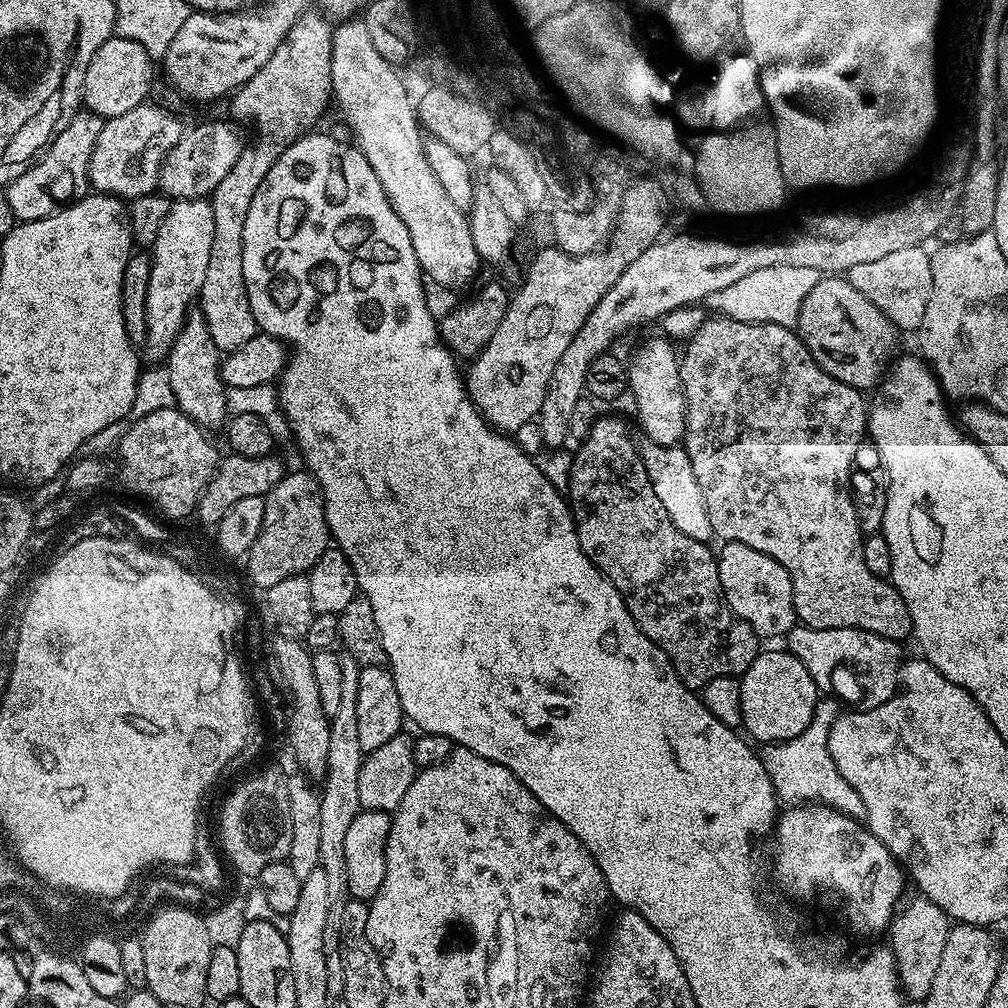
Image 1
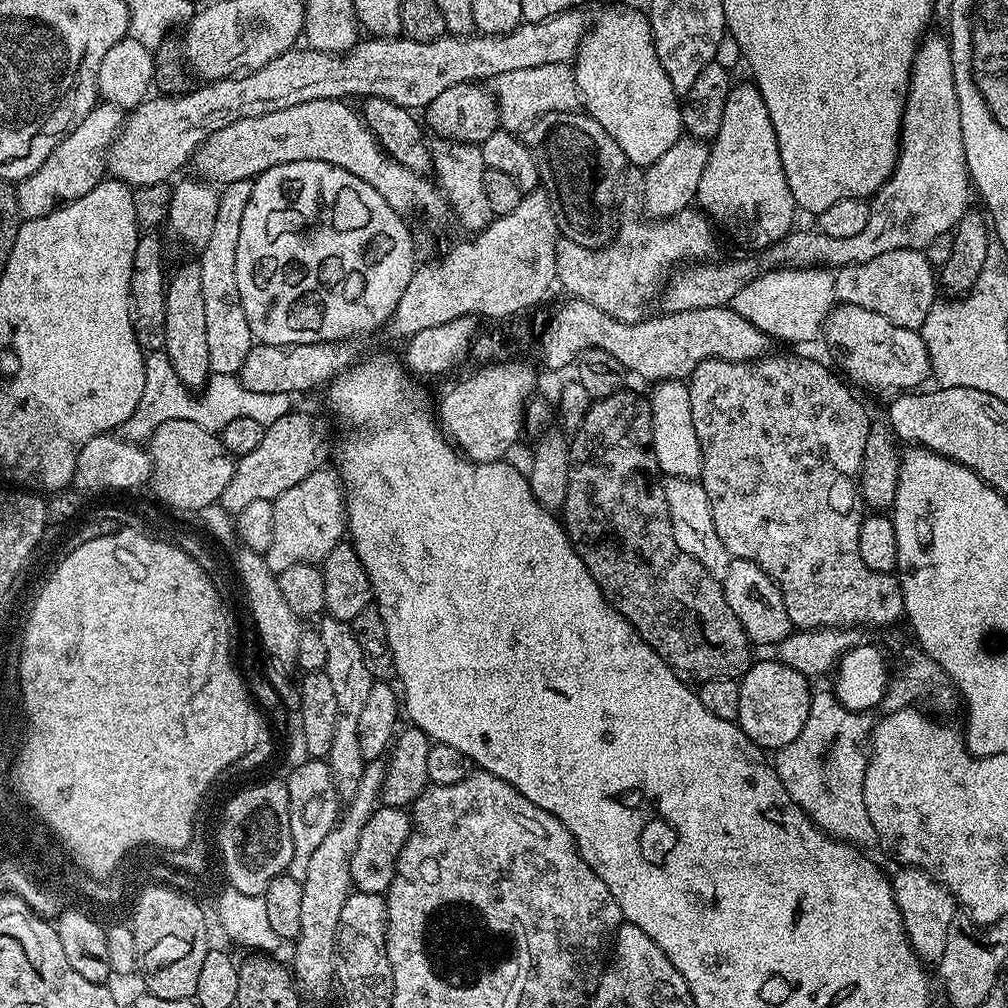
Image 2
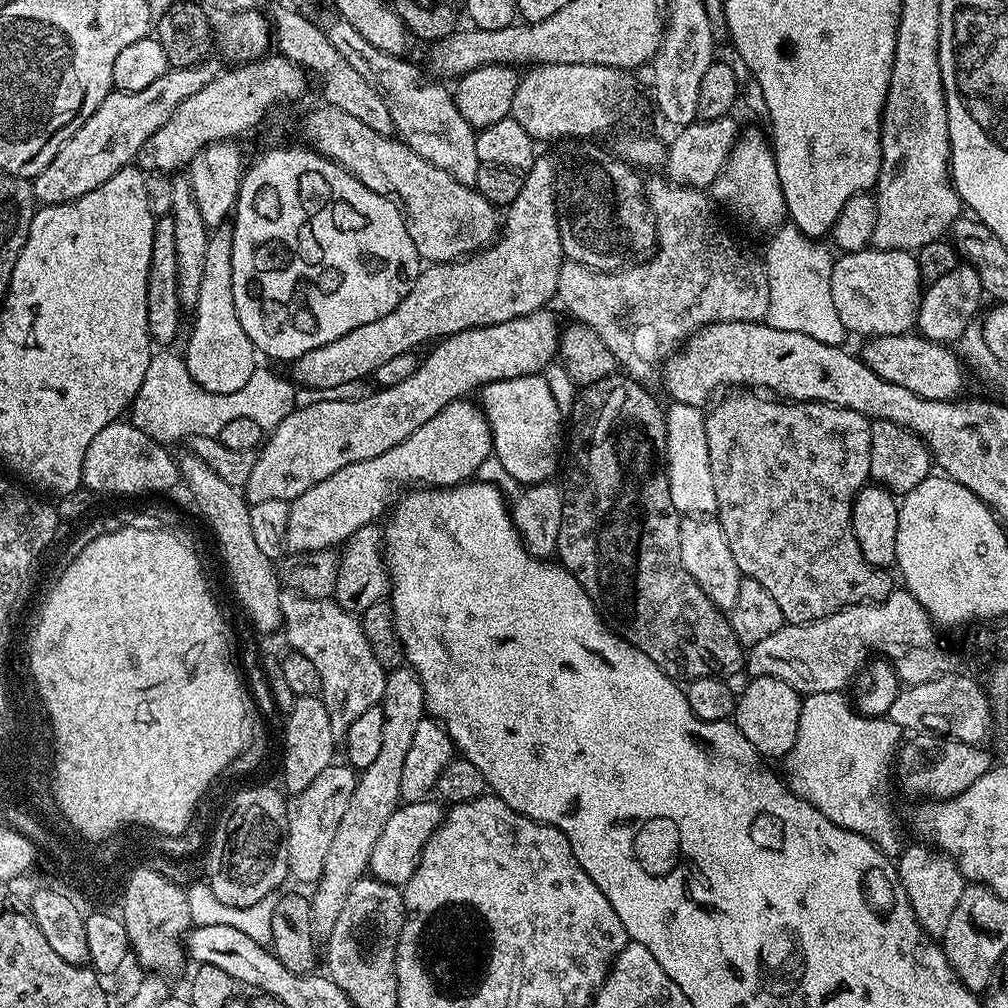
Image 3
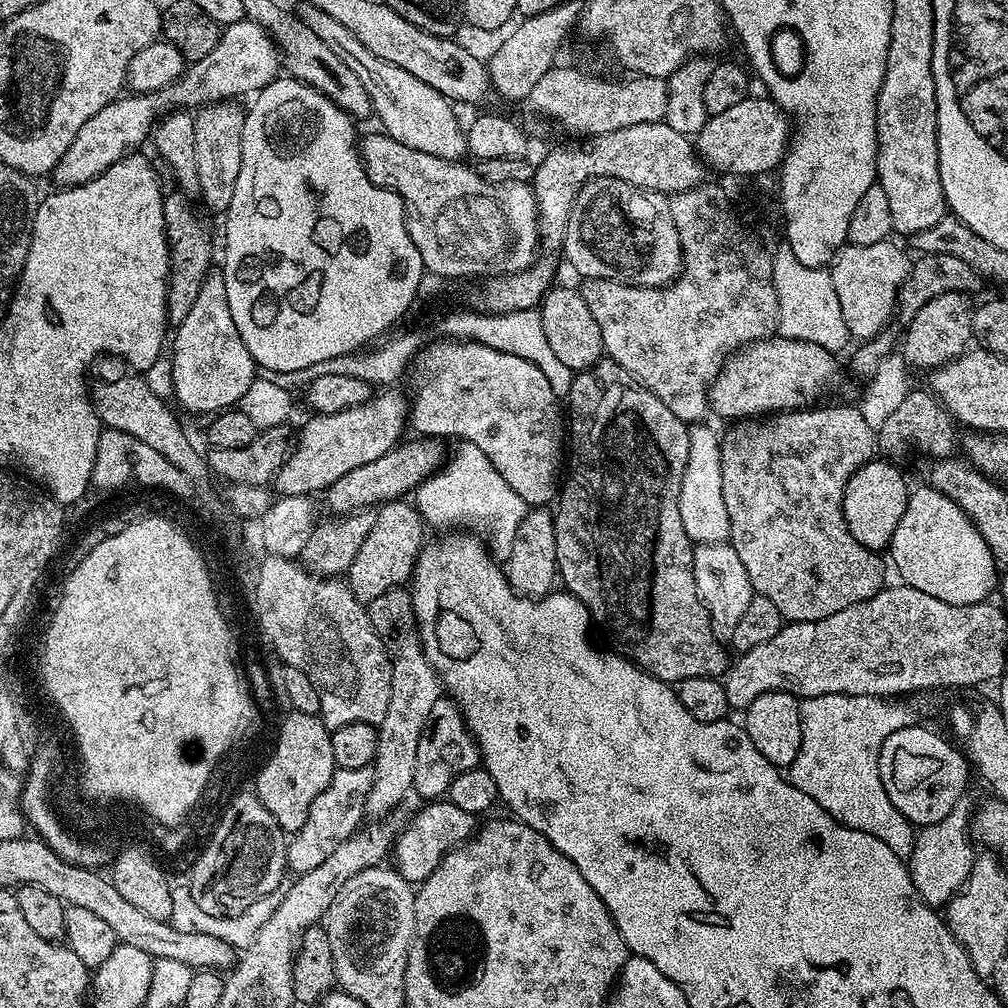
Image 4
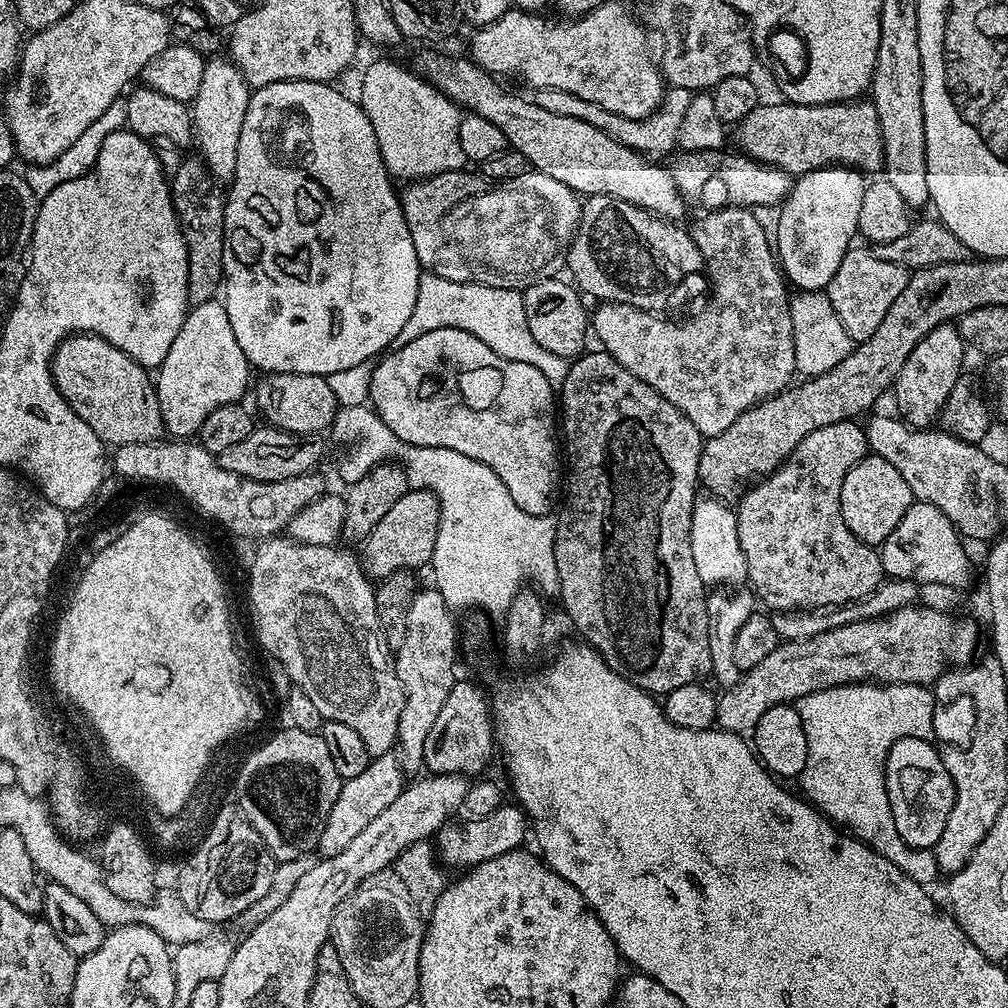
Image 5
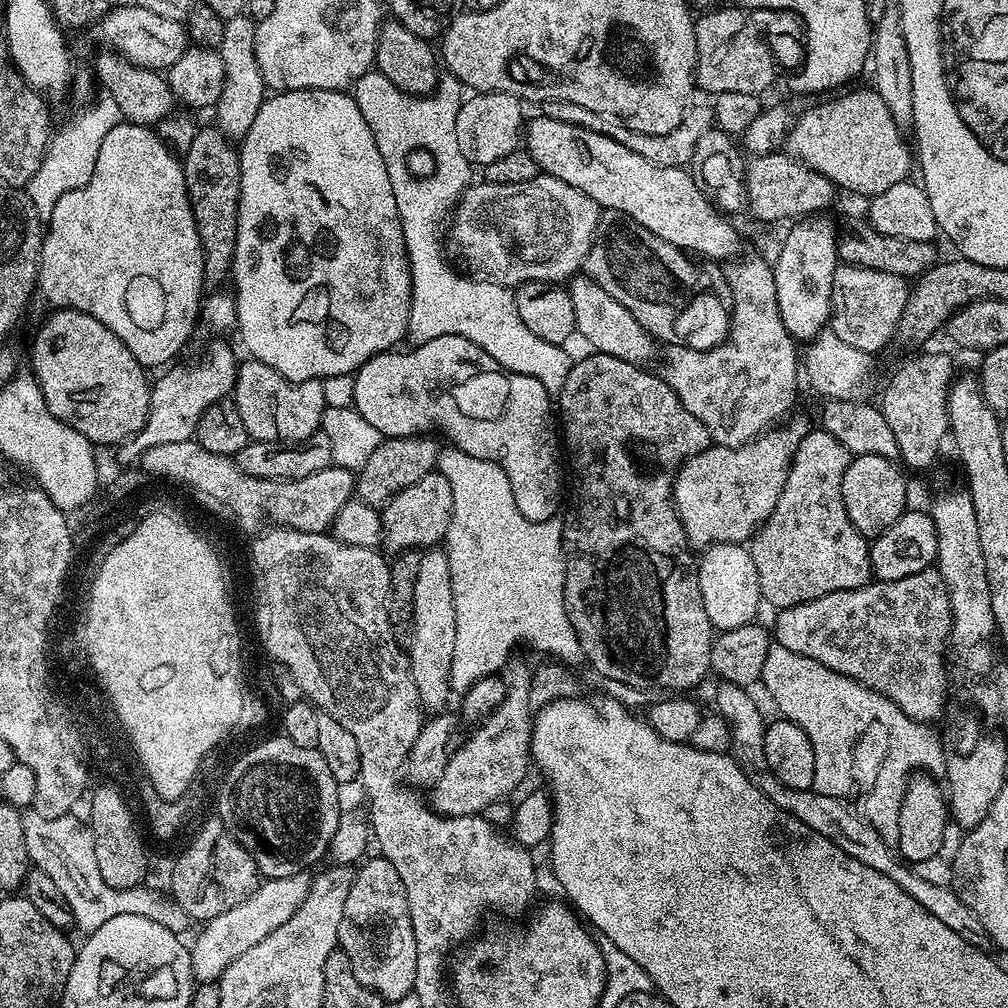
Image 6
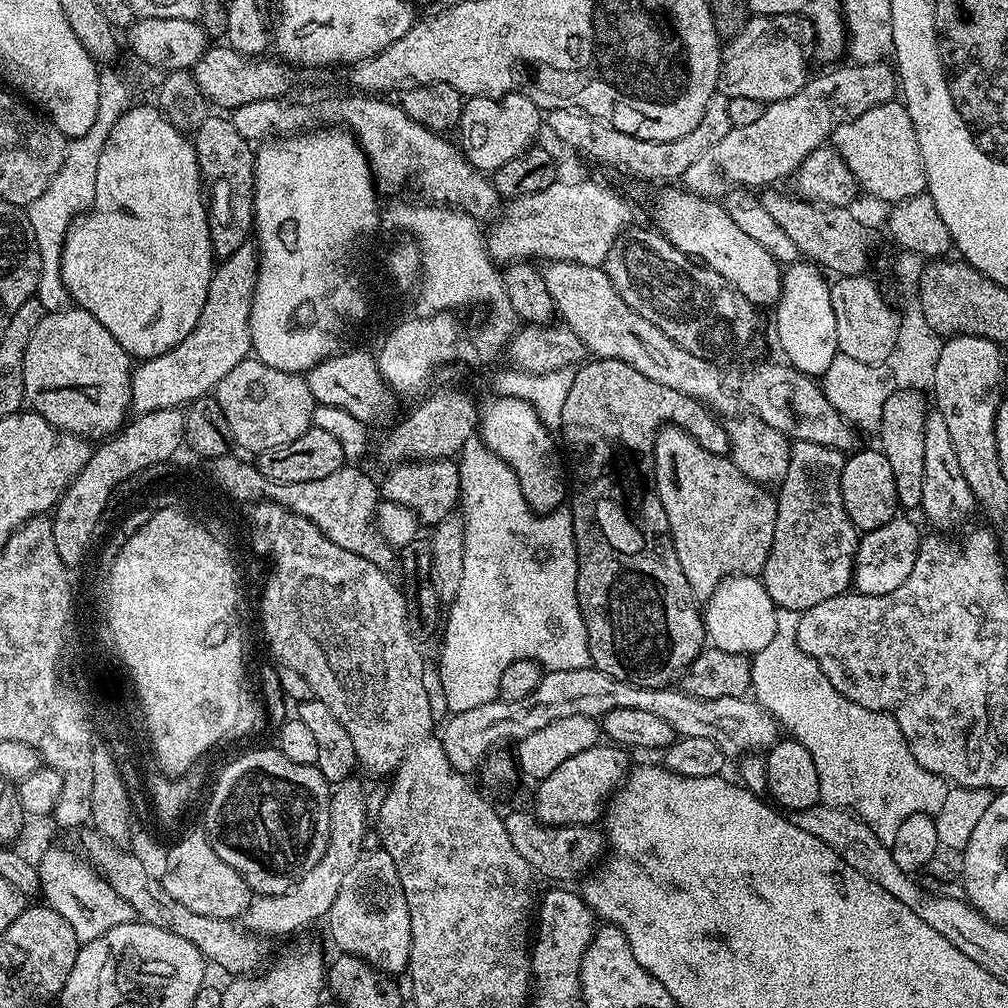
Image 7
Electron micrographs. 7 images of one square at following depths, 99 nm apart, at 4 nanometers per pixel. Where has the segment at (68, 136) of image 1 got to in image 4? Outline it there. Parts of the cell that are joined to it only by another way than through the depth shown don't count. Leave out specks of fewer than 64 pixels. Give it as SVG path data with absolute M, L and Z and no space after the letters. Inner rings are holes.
M245 18L227 25L221 31L214 50L200 61L189 63L184 73L170 86L157 92L124 94L102 106L102 110L98 110L98 114L94 114L94 118L90 118L90 122L86 122L86 126L74 134L70 150L62 154L52 169L51 179L56 179L60 188L73 188L90 182L114 166L114 162L139 149L136 147L151 137L158 117L163 118L177 110L196 110L213 102L240 98L236 96L244 96L247 92L255 94L271 80L277 79L279 72L276 71L281 71L281 68L282 57L276 41L261 24Z

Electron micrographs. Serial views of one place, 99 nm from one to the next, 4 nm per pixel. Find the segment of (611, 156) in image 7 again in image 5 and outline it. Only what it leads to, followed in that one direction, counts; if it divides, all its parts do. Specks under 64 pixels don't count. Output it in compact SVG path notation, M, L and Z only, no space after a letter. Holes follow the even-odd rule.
M669 87L664 93L664 101L659 109L646 117L645 120L635 120L634 118L622 118L622 114L614 114L610 110L602 110L594 102L586 102L586 98L578 98L578 94L566 94L562 90L550 90L541 88L535 93L534 99L542 110L551 110L553 114L566 114L570 118L578 118L582 122L590 122L590 126L598 126L610 138L622 142L627 148L641 154L653 154L652 152L668 152L673 147L677 147L682 130L682 118L686 118L686 109L690 107L690 102L694 95L691 88Z

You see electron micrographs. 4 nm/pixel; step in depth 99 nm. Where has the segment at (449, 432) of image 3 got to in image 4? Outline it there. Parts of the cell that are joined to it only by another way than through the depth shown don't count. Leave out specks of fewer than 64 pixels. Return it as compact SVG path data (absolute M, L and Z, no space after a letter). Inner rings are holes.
M405 439L392 451L382 454L382 458L374 462L366 462L366 466L358 466L358 470L350 470L350 474L342 474L338 482L329 486L326 499L333 508L333 513L356 512L359 508L372 508L386 504L389 500L398 500L415 493L416 487L427 476L433 476L442 467L446 459L446 451L444 452L444 444L439 439L413 439Z

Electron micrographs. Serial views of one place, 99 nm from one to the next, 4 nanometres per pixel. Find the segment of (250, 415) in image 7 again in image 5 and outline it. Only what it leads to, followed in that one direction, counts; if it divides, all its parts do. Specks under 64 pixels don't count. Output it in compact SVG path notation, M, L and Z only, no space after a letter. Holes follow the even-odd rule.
M278 372L263 377L264 381L256 388L256 404L271 427L281 432L292 432L296 436L311 436L331 429L332 419L338 411L338 398L330 390L327 379L322 376Z

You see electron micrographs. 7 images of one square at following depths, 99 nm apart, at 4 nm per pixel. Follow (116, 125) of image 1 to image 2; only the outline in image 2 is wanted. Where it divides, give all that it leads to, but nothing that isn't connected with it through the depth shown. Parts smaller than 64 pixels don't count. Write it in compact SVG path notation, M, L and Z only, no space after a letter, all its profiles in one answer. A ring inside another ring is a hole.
M573 10L542 22L522 22L514 30L497 36L445 34L434 42L364 38L348 52L320 52L317 48L296 46L260 69L224 80L210 80L193 92L188 90L177 96L156 94L131 109L123 128L108 146L107 175L133 189L171 181L210 134L230 126L230 122L238 122L238 118L258 118L258 114L286 110L286 106L302 102L377 96L409 110L424 110L450 86L484 82L506 70L524 70L526 66L568 64L586 31L584 14Z

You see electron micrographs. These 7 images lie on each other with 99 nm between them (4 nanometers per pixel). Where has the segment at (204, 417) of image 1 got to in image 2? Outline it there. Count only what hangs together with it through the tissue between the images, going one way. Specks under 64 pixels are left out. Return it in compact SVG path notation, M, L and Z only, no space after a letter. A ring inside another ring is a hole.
M199 263L184 264L168 279L166 294L166 342L164 352L188 389L200 390L209 380L210 349L206 342L206 301L202 294L202 270Z

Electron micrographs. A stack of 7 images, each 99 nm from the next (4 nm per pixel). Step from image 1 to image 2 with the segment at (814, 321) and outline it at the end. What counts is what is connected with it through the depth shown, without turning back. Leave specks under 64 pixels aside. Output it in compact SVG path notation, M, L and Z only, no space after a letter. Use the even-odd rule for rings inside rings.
M837 303L824 319L822 340L828 343L828 348L832 351L833 358L836 359L835 367L845 377L848 375L853 380L853 382L851 381L853 385L865 384L868 388L916 390L923 385L920 383L924 379L929 379L932 370L932 359L928 357L926 342L922 342L917 329L894 326L894 322L890 322L890 318L882 318L882 314L874 314L874 310L866 310L862 306Z

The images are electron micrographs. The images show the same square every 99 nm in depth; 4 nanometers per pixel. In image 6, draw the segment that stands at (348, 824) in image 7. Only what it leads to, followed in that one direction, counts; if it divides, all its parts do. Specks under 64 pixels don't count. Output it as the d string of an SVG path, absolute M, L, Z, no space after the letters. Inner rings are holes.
M307 871L299 872L286 878L277 880L265 879L254 894L247 896L238 906L230 906L218 918L210 918L201 928L196 936L196 941L191 941L190 951L192 953L192 975L200 982L219 981L220 975L227 970L230 962L238 958L238 954L246 954L250 946L262 942L266 934L271 934L282 926L282 922L290 920L290 914L302 906L306 894L310 890L313 877Z

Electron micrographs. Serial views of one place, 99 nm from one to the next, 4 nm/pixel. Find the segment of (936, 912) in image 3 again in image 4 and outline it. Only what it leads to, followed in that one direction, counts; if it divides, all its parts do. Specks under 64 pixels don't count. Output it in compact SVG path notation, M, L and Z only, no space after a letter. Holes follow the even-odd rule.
M967 799L959 800L956 808L942 818L942 822L923 825L916 833L914 850L906 858L908 873L924 903L933 906L947 905L953 900L960 887L968 880L972 872L972 864L977 853L972 852L973 837L970 825L974 820L974 812L968 809Z

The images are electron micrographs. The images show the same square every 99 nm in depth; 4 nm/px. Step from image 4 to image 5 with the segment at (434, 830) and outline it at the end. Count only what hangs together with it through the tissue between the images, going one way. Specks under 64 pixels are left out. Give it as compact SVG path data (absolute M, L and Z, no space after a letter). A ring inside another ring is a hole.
M515 802L501 804L494 814L486 814L475 818L464 818L461 824L449 822L434 837L438 856L449 869L467 870L482 862L490 862L490 858L498 858L498 854L515 852L521 847L524 835L529 835L530 821L524 815L524 809Z

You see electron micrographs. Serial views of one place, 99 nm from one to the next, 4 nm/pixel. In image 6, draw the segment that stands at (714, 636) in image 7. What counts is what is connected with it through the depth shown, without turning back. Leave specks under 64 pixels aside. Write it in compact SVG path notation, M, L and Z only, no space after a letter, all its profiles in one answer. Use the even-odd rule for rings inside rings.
M711 544L703 549L698 560L698 575L702 602L713 629L725 632L746 626L757 619L756 611L762 605L758 570L754 570L754 558L744 544Z

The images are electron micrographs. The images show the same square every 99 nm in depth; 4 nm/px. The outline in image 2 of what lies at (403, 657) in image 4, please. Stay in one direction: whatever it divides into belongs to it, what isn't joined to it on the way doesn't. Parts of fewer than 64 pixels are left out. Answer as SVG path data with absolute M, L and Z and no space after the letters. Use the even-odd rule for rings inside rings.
M383 759L365 763L357 793L352 800L347 801L330 834L322 838L322 842L310 857L310 867L302 881L302 923L294 941L293 960L290 963L290 971L299 991L305 997L313 996L316 1000L324 1000L334 992L338 922L342 918L342 906L346 906L346 898L354 891L350 860L354 854L354 846L358 846L358 838L362 835L362 826L370 822L381 803L380 791L384 788L385 767Z

